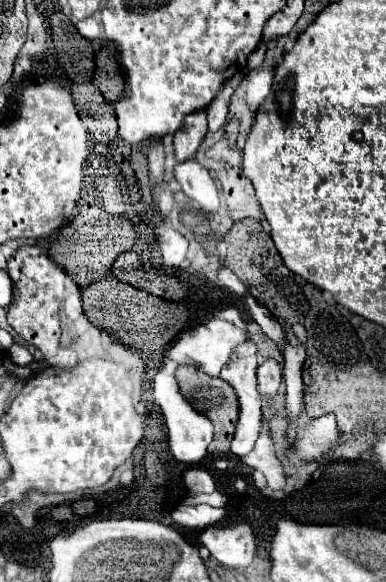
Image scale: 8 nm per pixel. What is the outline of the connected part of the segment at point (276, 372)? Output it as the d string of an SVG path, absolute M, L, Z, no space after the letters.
M264 358L258 366L258 388L264 398L274 398L282 382L282 366L274 358Z

